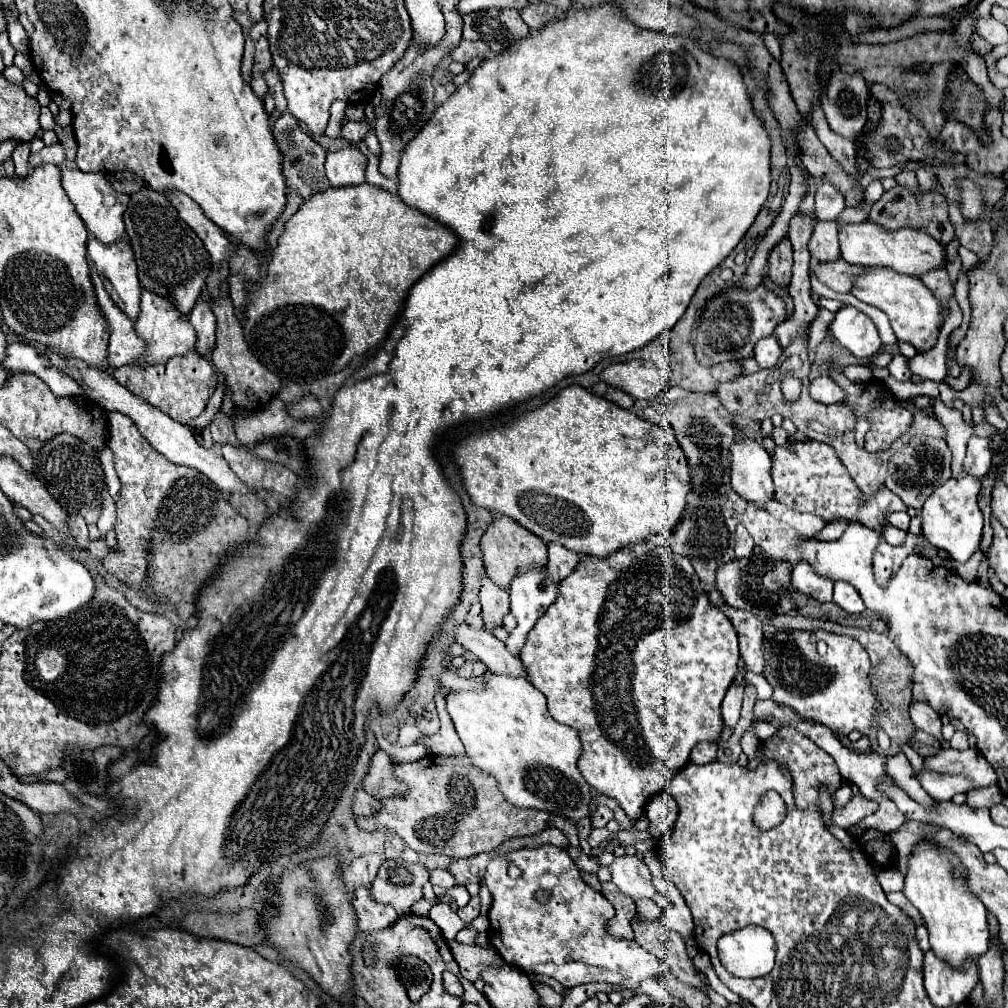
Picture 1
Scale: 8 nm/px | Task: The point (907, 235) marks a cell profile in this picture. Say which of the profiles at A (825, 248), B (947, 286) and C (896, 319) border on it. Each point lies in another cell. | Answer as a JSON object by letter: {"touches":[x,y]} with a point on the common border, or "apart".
{"A":{"touches":[839,242]},"B":{"touches":[930,270]},"C":{"touches":[891,269]}}

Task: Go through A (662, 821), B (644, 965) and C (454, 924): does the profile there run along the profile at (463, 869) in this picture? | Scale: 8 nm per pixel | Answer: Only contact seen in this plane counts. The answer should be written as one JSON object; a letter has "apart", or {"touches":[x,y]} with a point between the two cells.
{"A":"apart","B":{"touches":[486,868]},"C":"apart"}

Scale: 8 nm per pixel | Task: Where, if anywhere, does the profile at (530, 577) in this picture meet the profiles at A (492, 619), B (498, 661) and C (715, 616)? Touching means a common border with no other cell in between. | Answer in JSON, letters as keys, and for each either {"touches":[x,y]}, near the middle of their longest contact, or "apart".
{"A":{"touches":[509,600]},"B":{"touches":[509,651]},"C":{"touches":[538,618]}}

